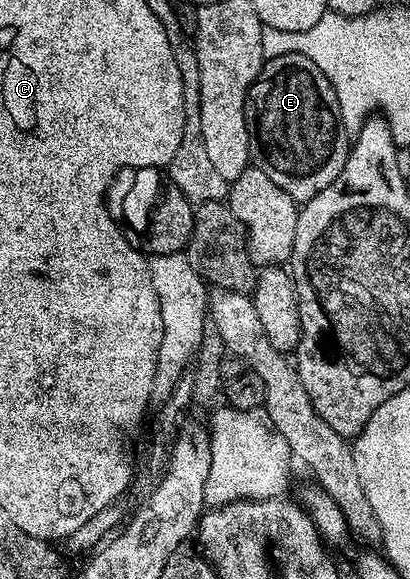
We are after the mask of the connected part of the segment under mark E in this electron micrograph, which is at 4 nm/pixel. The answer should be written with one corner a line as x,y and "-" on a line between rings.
285,54
284,56
267,58
263,61
262,71
256,76
254,83
246,89
246,123
248,124
248,148
250,149
251,163
257,170
264,172
264,176
272,179
277,186
284,188
284,192
288,192
288,196
292,196
294,201
299,204
312,200
320,191
328,188
328,184
332,184
332,180
336,180
336,176
340,176
346,158
350,155
351,143
348,141
348,135
342,123
340,104
336,100
336,92
328,80
328,76
324,76
324,72
320,72
320,68
316,68
316,64
312,64
312,60
308,60
308,56
303,54

